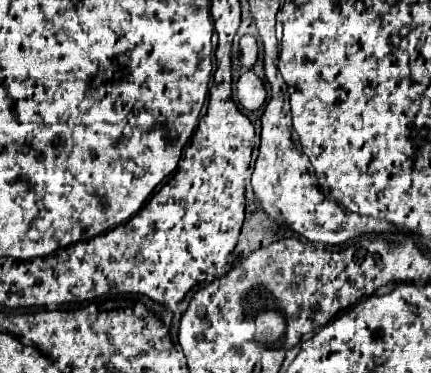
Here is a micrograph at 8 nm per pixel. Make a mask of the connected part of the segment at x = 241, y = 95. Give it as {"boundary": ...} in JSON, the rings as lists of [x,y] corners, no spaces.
{"boundary":[[[246,70],[238,78],[236,90],[238,90],[238,102],[244,110],[254,112],[266,102],[266,88],[264,88],[262,80],[252,70]]]}

